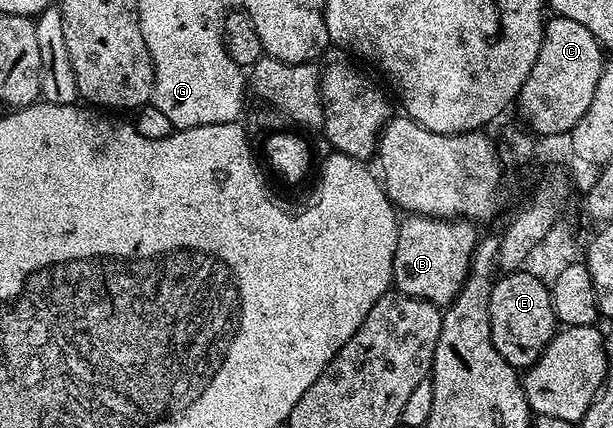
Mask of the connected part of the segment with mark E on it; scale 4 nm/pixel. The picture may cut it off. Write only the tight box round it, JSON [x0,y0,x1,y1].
[489,270,557,370]

